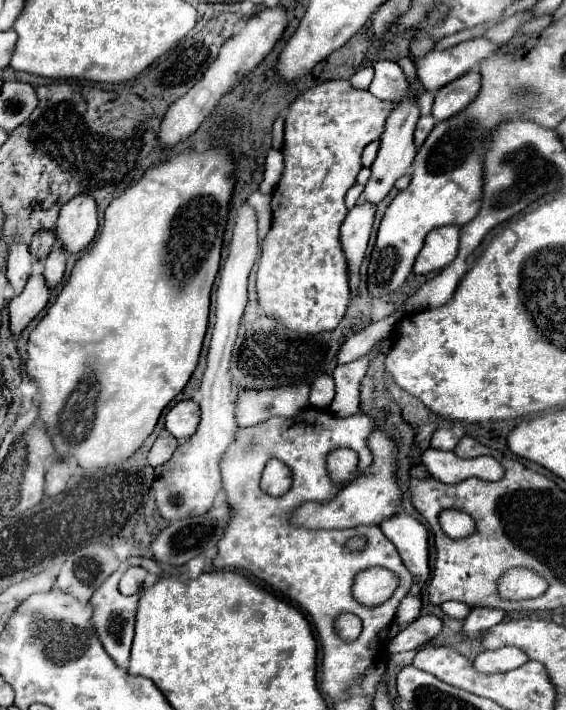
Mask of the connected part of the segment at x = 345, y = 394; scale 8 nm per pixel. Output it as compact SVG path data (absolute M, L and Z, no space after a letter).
M379 341L370 353L345 365L338 365L332 374L335 382L335 397L330 411L341 418L352 416L359 412L359 387L366 375L369 363L381 353Z

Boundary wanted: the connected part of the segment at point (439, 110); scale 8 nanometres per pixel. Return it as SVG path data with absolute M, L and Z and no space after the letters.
M478 71L464 73L456 81L444 85L442 89L436 91L436 97L434 97L434 107L432 107L434 119L444 121L444 119L460 113L478 95L478 91L480 91L480 73Z

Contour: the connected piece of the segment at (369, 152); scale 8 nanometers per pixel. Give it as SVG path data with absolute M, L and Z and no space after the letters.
M372 141L370 145L366 145L366 149L364 149L364 153L362 153L362 165L364 165L364 167L370 167L370 165L372 165L372 161L376 159L378 147L380 147L380 141Z

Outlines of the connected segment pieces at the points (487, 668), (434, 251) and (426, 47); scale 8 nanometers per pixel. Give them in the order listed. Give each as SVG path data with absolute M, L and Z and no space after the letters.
M502 647L496 651L482 651L474 661L474 669L478 669L480 673L500 673L516 669L526 661L528 655L518 647Z
M458 225L432 229L426 235L422 251L418 253L418 259L414 263L414 273L424 275L450 265L450 261L454 261L454 257L458 255L458 239L460 239Z
M418 31L416 37L414 37L414 43L410 45L410 51L412 51L412 55L414 55L414 61L420 59L420 57L424 57L426 53L430 53L432 45L434 45L434 41L430 41L424 31Z

